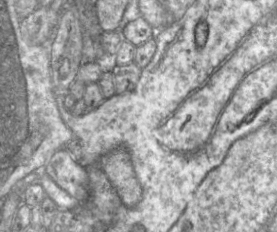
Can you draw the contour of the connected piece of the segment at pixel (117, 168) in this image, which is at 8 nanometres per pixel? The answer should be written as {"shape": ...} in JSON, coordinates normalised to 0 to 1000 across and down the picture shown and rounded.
{"shape":[[[430,634],[379,664],[361,681],[354,711],[390,763],[451,888],[480,897],[509,866],[513,810],[455,638]]]}

